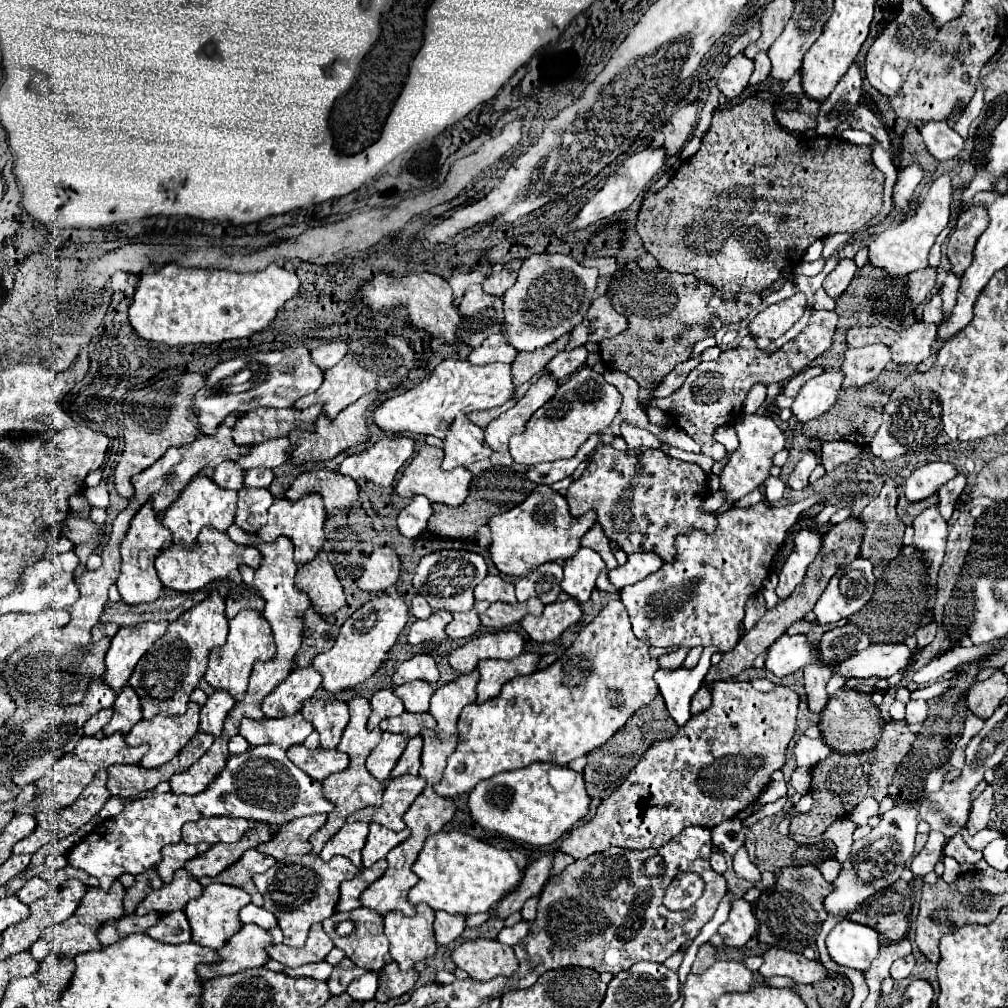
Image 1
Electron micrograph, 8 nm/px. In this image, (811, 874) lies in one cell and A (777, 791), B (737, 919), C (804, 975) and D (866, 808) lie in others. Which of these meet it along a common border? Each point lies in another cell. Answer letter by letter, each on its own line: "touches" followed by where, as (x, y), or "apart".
A: apart
B: touches (756, 919)
C: touches (786, 949)
D: apart

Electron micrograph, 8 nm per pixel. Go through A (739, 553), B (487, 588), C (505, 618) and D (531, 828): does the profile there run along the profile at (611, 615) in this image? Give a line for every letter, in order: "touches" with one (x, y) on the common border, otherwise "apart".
A: touches (631, 624)
B: apart
C: apart
D: touches (510, 770)

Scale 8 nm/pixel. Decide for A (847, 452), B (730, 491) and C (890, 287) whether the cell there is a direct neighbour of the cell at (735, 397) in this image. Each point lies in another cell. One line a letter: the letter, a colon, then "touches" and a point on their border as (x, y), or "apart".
A: apart
B: touches (737, 418)
C: touches (835, 325)

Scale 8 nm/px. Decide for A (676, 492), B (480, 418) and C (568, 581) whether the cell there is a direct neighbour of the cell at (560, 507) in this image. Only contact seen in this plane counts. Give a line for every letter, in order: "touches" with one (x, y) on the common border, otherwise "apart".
A: touches (583, 513)
B: apart
C: touches (572, 556)

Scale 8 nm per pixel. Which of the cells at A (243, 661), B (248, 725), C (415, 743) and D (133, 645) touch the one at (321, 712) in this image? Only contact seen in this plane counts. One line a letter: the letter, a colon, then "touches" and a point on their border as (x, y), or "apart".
A: apart
B: touches (307, 719)
C: apart
D: apart

